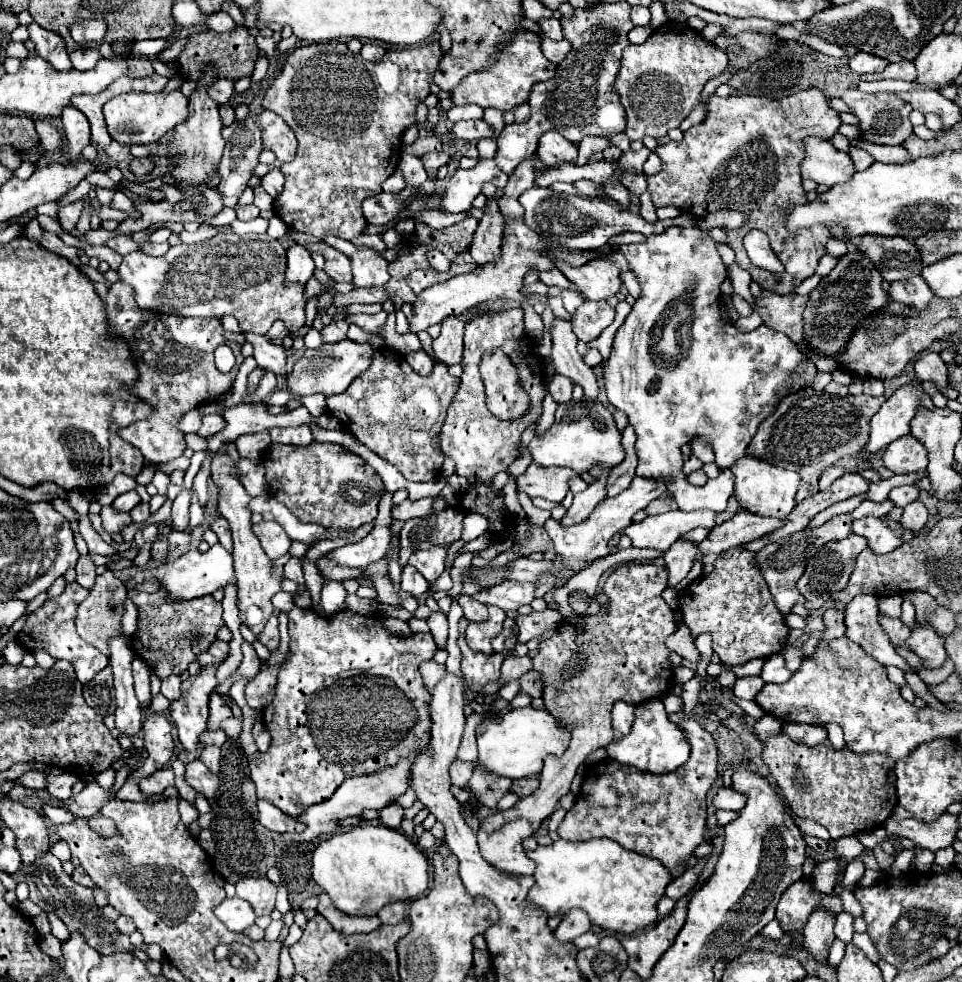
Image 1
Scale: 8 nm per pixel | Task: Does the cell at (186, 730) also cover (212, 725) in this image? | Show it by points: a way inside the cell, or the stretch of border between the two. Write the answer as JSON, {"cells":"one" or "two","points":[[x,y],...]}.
{"cells":"two","points":[[207,730],[207,721],[209,716],[208,706],[210,703],[210,696],[211,693],[214,690],[216,690]]}

